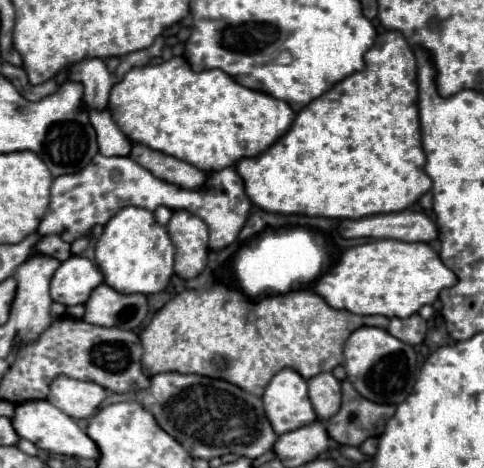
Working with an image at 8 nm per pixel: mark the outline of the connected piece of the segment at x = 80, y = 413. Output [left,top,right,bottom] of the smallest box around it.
[48,375,106,419]

